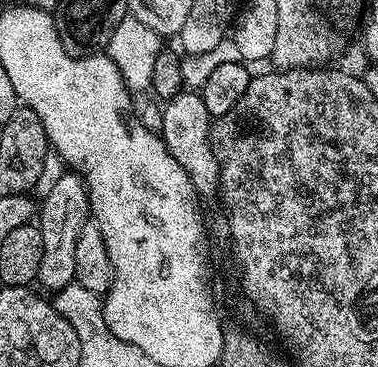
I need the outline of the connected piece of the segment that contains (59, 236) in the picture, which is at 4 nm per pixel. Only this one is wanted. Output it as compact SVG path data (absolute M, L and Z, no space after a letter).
M68 172L61 174L53 182L53 187L39 202L39 225L43 236L43 260L39 260L37 282L45 285L49 292L62 290L68 282L75 279L75 240L79 236L79 228L90 221L89 187L81 179L80 174Z

